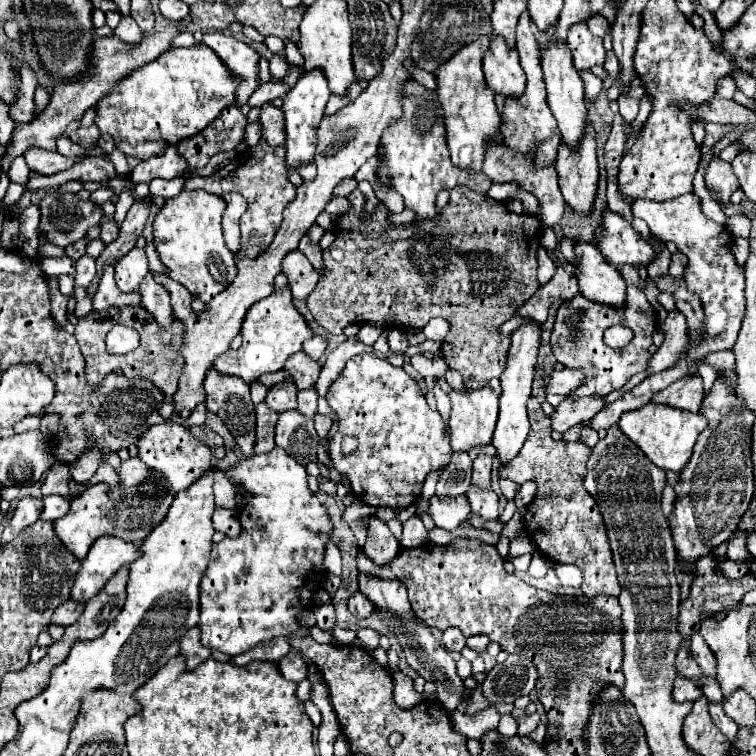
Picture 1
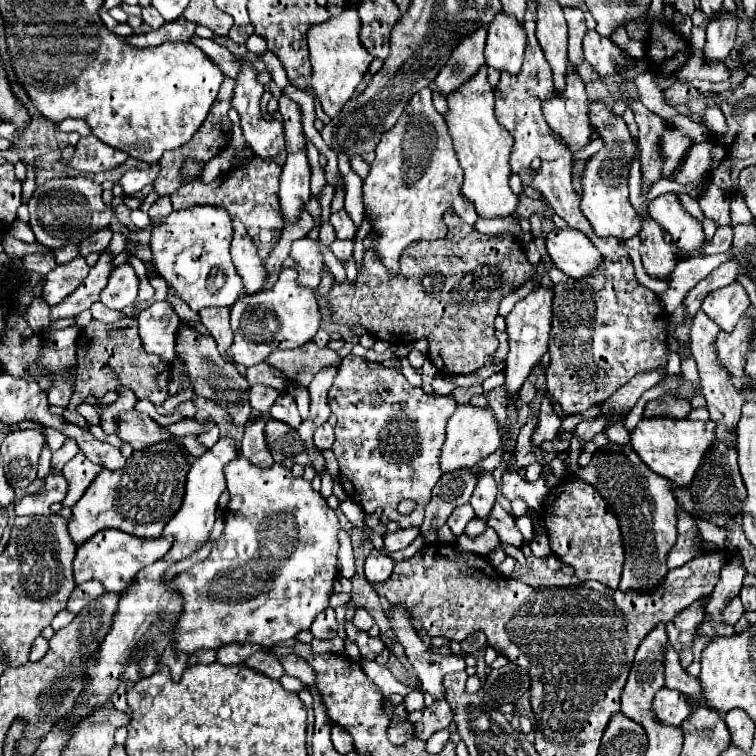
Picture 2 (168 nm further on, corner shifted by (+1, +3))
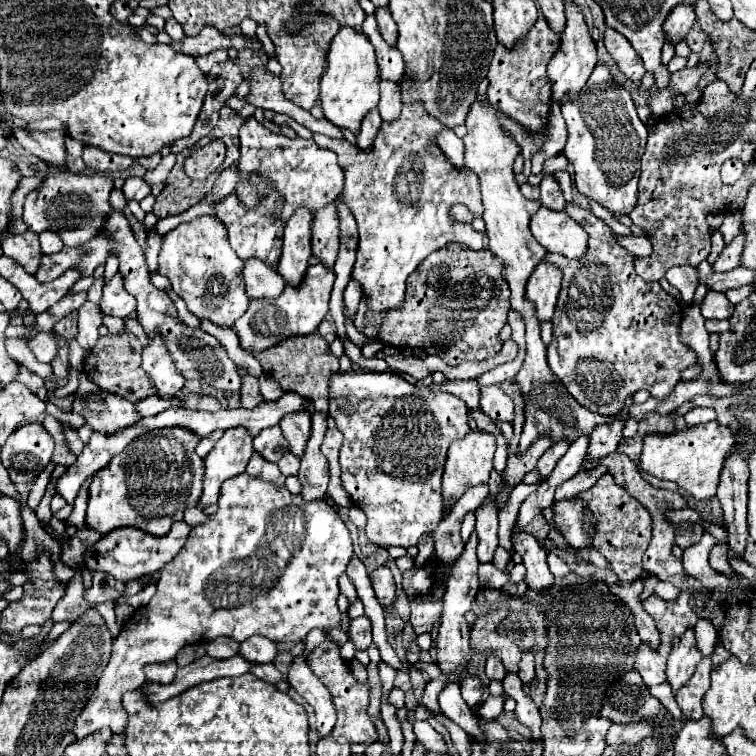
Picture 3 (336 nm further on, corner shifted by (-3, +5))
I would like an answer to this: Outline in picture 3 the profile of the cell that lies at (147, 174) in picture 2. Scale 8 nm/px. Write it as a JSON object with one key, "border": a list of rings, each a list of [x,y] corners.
{"border":[[[128,177],[124,187],[122,187],[122,193],[126,197],[126,201],[142,201],[146,195],[150,195],[150,185],[142,179],[142,177]]]}

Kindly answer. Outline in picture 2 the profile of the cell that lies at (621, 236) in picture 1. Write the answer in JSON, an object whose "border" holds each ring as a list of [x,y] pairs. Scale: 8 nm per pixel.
{"border":[[[590,103],[590,121],[594,129],[600,131],[600,137],[606,141],[606,147],[600,149],[586,165],[582,185],[582,211],[598,237],[616,237],[620,243],[636,237],[642,229],[640,217],[628,201],[628,169],[634,157],[634,141],[628,133],[628,127],[622,117],[612,115],[602,103]]]}

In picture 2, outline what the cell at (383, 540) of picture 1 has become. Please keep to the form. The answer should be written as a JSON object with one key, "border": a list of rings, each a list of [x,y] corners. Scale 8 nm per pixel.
{"border":[[[374,547],[366,557],[366,579],[374,583],[386,581],[392,573],[392,567],[394,567],[394,559],[384,549]]]}

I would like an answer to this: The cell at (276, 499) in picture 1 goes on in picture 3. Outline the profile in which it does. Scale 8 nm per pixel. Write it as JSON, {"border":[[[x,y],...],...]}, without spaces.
{"border":[[[248,473],[224,481],[218,495],[218,511],[210,515],[208,521],[192,527],[184,551],[160,571],[158,589],[152,601],[122,625],[122,631],[112,645],[110,663],[102,671],[92,699],[76,719],[76,737],[82,739],[96,729],[110,727],[124,738],[126,711],[122,707],[122,695],[126,691],[138,691],[144,685],[144,665],[170,661],[190,643],[204,643],[216,637],[230,637],[242,643],[252,635],[262,635],[274,643],[300,643],[312,629],[332,631],[340,627],[336,603],[340,595],[338,575],[346,571],[352,555],[352,539],[346,525],[324,501],[304,503],[300,495],[292,495],[286,487],[272,487],[272,483],[252,479]]]}

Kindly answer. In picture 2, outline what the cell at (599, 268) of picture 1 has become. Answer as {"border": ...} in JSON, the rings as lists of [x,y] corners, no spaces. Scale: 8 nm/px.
{"border":[[[571,227],[552,229],[546,235],[546,248],[554,265],[572,279],[584,279],[604,263],[588,237]]]}

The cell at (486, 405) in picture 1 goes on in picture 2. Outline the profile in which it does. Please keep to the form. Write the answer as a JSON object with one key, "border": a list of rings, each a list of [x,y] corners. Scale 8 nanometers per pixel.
{"border":[[[460,403],[454,411],[454,415],[448,419],[448,431],[446,431],[446,443],[440,457],[442,471],[454,471],[462,467],[476,467],[480,459],[494,453],[500,447],[500,433],[498,433],[498,421],[492,407],[476,407],[470,403]]]}

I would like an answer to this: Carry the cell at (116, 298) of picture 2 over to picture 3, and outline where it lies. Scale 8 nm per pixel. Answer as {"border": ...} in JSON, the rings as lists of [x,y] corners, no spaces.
{"border":[[[112,277],[110,283],[104,285],[104,295],[100,299],[100,309],[104,315],[112,315],[112,317],[126,317],[130,313],[136,311],[136,299],[132,299],[132,295],[128,295],[128,291],[124,291],[124,287],[120,287],[120,277]]]}

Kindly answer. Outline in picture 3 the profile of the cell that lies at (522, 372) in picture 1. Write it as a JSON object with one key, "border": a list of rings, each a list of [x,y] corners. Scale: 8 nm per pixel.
{"border":[[[542,261],[530,275],[526,295],[536,307],[536,317],[540,321],[552,319],[554,307],[558,301],[560,293],[560,281],[562,281],[562,271],[558,265]]]}

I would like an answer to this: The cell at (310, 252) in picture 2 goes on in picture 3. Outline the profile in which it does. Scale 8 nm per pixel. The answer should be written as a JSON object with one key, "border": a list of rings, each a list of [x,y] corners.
{"border":[[[336,201],[322,207],[314,215],[312,223],[312,253],[328,267],[334,267],[340,247],[340,229],[338,229],[338,209]]]}

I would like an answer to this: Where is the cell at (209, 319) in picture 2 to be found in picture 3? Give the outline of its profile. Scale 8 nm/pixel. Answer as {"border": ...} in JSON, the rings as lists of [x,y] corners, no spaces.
{"border":[[[240,373],[240,379],[242,379],[242,407],[252,409],[252,407],[260,405],[264,401],[264,397],[260,393],[258,379],[252,375],[246,375],[246,373]]]}

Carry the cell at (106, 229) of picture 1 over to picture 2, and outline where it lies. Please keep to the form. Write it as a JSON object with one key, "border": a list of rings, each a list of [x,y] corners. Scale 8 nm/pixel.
{"border":[[[104,227],[100,231],[94,231],[88,239],[84,239],[80,243],[80,255],[88,255],[90,251],[100,251],[100,249],[106,249],[110,245],[110,239],[112,239],[112,231],[110,227]]]}

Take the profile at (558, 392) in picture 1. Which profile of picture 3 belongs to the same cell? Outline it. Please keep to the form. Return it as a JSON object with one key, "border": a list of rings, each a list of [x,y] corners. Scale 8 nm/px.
{"border":[[[490,385],[480,391],[480,409],[496,421],[512,421],[514,417],[512,399],[502,393],[500,385]]]}

